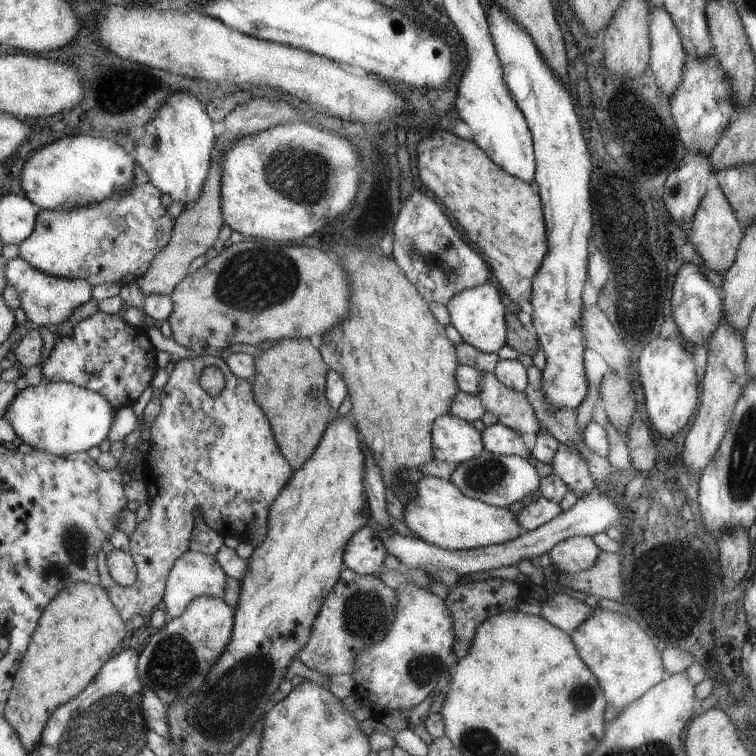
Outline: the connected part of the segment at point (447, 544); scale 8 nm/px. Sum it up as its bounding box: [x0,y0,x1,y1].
[402,476,523,551]

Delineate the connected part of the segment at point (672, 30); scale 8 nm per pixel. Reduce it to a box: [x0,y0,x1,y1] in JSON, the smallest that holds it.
[648,6,687,98]

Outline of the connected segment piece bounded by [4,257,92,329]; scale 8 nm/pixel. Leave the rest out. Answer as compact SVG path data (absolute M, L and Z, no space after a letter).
M16 257L7 260L4 268L6 284L13 286L20 300L20 306L25 313L26 320L32 322L35 328L46 326L54 328L71 316L71 312L85 304L91 298L92 286L85 279L66 279L47 274L33 268L23 259Z

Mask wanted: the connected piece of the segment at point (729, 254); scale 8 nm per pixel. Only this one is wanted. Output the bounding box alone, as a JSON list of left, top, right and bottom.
[690,183,743,272]

